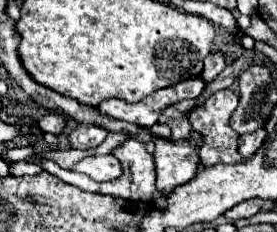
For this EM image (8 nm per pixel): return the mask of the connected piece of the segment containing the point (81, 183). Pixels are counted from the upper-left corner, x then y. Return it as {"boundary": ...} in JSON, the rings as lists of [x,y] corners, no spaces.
{"boundary":[[[128,139],[124,145],[116,147],[116,149],[112,151],[112,154],[120,159],[120,163],[122,163],[122,167],[124,167],[122,177],[116,179],[116,181],[96,183],[85,174],[60,169],[60,167],[58,167],[56,163],[52,163],[52,161],[44,161],[44,163],[38,161],[38,165],[44,167],[48,173],[56,175],[58,179],[62,179],[62,181],[66,181],[66,183],[70,183],[70,185],[76,185],[76,187],[80,187],[80,189],[85,191],[98,191],[98,193],[102,193],[102,195],[112,195],[112,197],[122,197],[122,199],[128,199],[128,201],[142,201],[142,203],[152,203],[152,201],[156,201],[156,199],[162,197],[162,193],[160,193],[160,191],[156,189],[156,185],[154,185],[154,183],[156,183],[154,157],[146,151],[146,145],[144,145],[142,141]]]}

